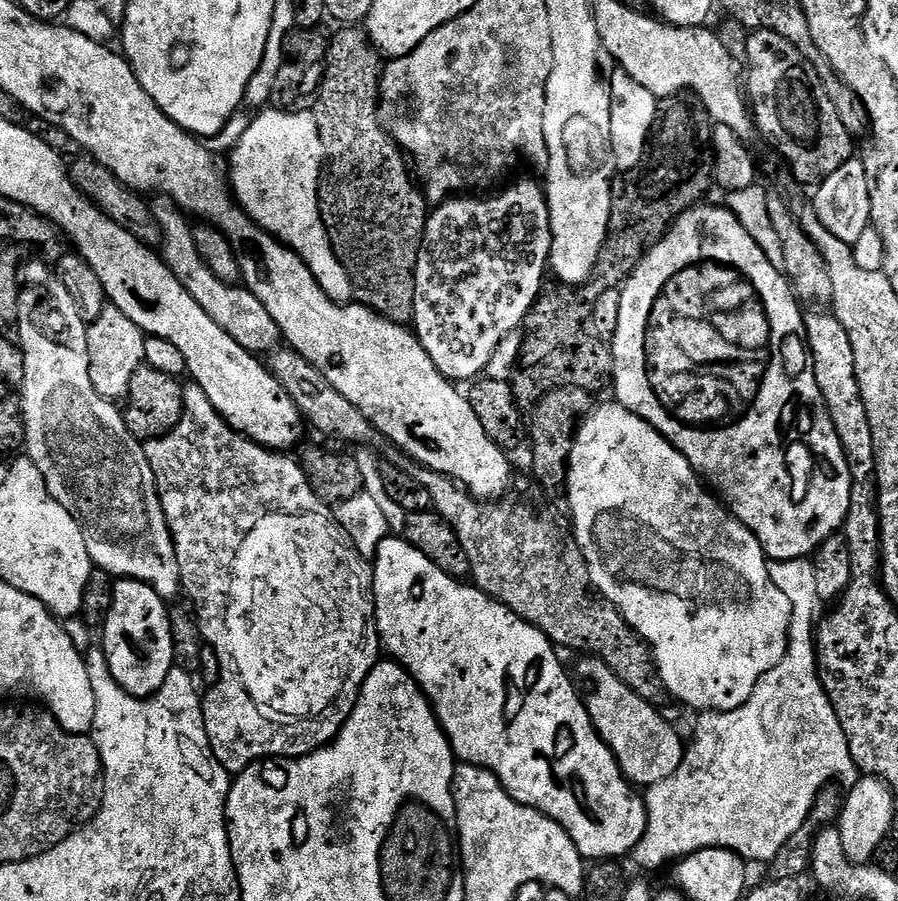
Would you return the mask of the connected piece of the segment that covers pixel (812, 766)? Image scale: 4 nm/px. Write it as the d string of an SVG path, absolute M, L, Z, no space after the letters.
M793 607L786 654L782 658L782 662L778 662L778 666L774 666L774 670L767 672L758 682L758 686L754 686L752 697L742 707L735 708L733 712L706 712L699 719L700 721L696 724L696 733L693 734L692 740L690 736L690 743L682 758L682 766L678 766L678 770L674 770L674 774L670 774L670 778L666 778L666 782L658 782L652 788L647 789L644 796L644 805L648 811L646 834L642 838L642 842L638 842L636 849L630 853L631 859L636 859L636 864L640 868L660 868L663 864L668 863L671 865L703 848L725 848L731 852L737 852L746 862L757 860L758 863L767 865L778 854L778 850L782 850L782 846L786 846L786 838L790 838L806 822L810 810L816 804L818 794L824 788L829 787L833 782L840 786L851 786L858 779L858 769L848 745L848 738L820 681L820 669L816 663L814 620L812 624L812 612L808 608Z

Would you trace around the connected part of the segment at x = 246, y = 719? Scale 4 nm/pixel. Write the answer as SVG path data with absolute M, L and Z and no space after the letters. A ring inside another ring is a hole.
M375 631L364 633L364 642L358 653L358 659L352 665L350 683L342 686L338 698L320 716L301 719L292 728L290 736L289 723L281 722L271 715L265 714L260 705L255 704L245 690L243 682L238 678L221 678L211 685L202 696L204 705L204 729L210 738L210 746L214 750L214 758L230 774L239 774L258 760L269 758L295 759L316 752L335 740L342 726L350 718L356 705L357 690L364 685L364 679L370 670L381 659L382 645ZM272 719L272 720L271 720ZM280 723L280 724L279 724Z

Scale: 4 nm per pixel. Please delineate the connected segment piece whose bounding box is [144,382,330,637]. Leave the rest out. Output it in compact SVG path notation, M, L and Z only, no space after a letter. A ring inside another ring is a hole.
M194 382L185 383L183 390L184 412L180 415L180 421L166 435L147 441L144 453L156 479L162 510L178 554L180 583L186 596L188 592L189 598L196 603L194 615L197 621L211 637L219 632L221 635L222 613L228 606L228 591L232 581L232 563L242 542L246 542L246 534L250 534L250 530L254 530L262 518L273 514L328 520L330 508L322 503L318 494L314 494L299 463L293 457L292 460L288 457L291 455L263 448L261 444L236 432L219 416L210 398L206 398L206 394Z

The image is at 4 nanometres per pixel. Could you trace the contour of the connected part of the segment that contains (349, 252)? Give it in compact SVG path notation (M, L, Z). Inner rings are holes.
M344 26L339 30L341 32L336 37L333 35L328 45L324 83L318 89L320 137L326 157L326 171L320 186L320 216L328 230L335 259L343 264L355 281L355 291L360 291L359 303L371 308L377 316L407 325L416 310L416 269L420 262L420 249L425 245L424 227L428 225L430 205L418 187L404 153L380 127L380 53L359 27Z

